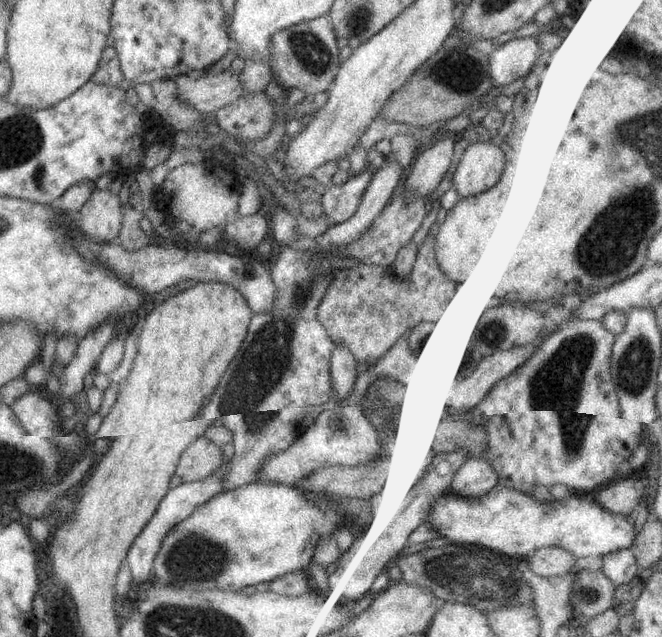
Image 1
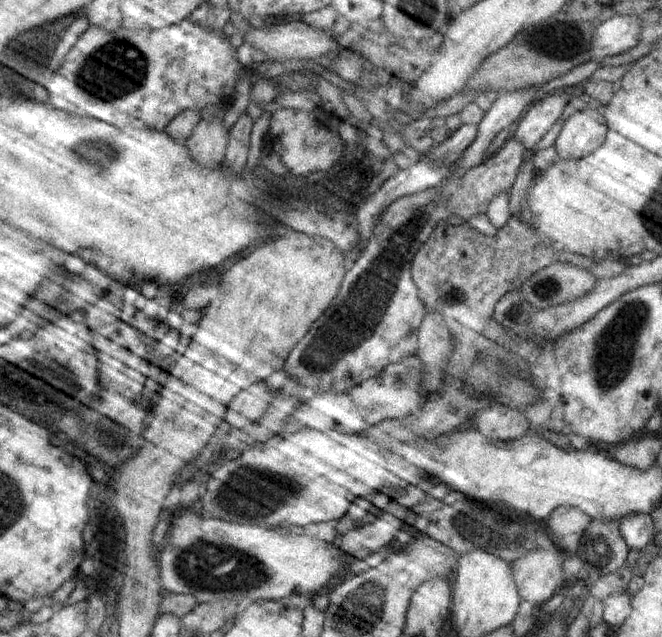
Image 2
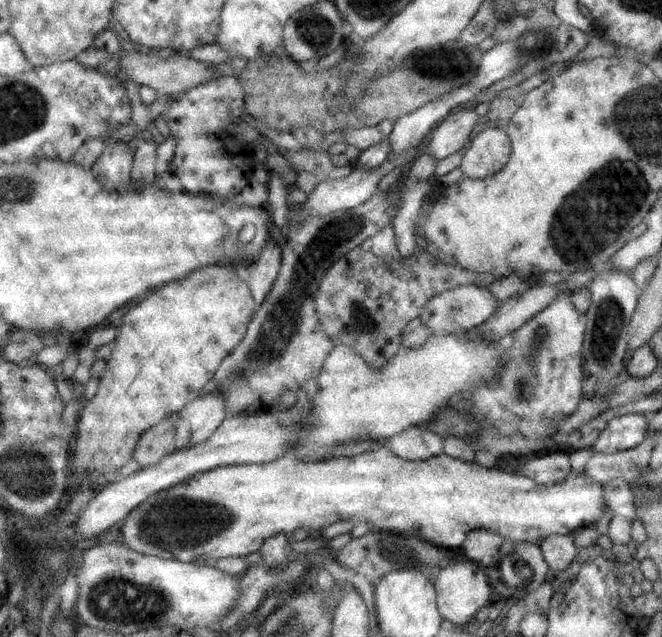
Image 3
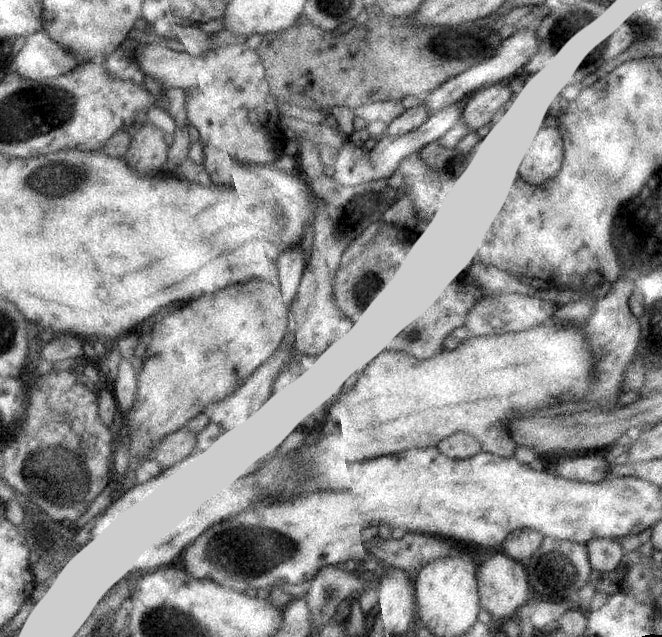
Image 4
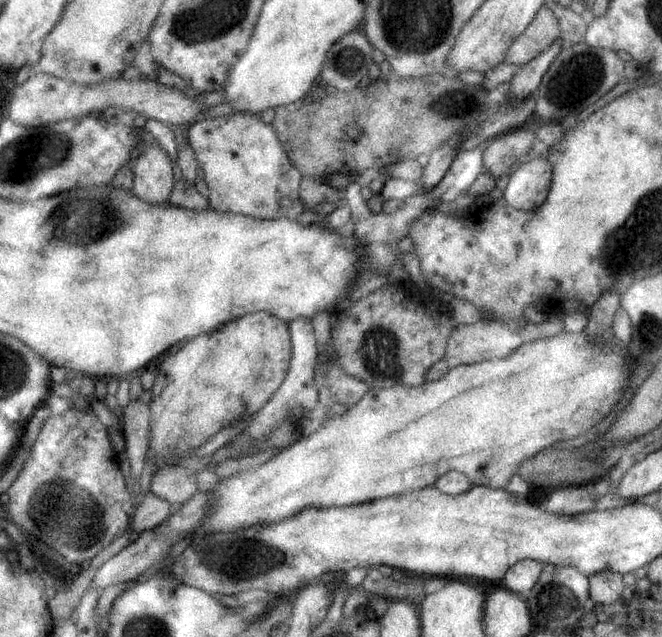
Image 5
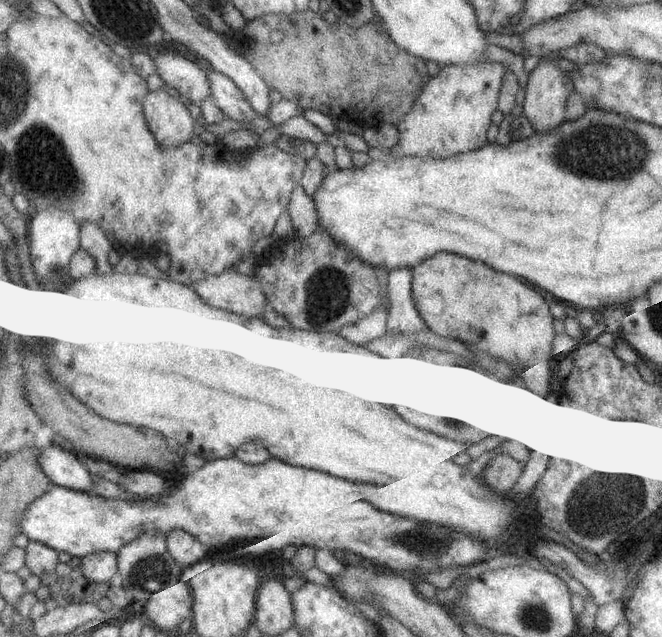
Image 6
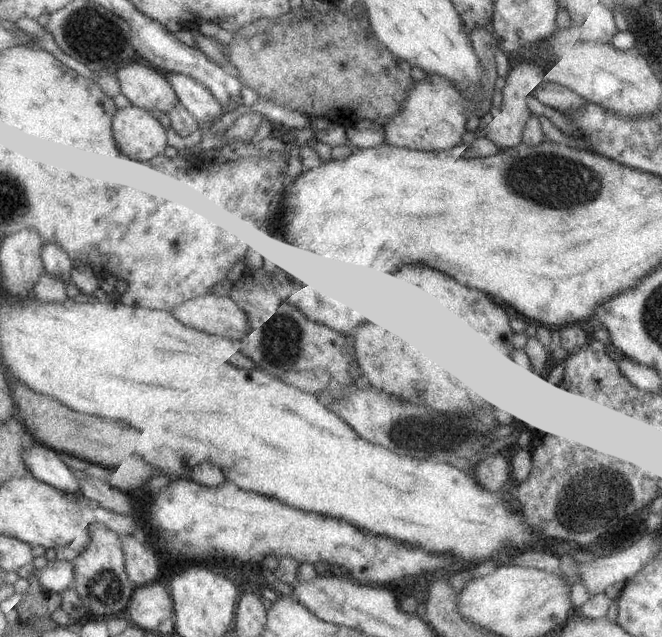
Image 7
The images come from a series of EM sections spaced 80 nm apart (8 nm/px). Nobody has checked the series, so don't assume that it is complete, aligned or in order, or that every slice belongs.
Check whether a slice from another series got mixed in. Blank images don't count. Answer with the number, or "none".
none

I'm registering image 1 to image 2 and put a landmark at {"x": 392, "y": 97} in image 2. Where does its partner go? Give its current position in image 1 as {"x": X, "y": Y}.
{"x": 285, "y": 145}

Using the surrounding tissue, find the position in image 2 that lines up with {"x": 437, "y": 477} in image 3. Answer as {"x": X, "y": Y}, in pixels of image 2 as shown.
{"x": 520, "y": 453}

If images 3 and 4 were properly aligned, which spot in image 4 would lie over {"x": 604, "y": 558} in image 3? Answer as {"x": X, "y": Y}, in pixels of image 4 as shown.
{"x": 649, "y": 560}

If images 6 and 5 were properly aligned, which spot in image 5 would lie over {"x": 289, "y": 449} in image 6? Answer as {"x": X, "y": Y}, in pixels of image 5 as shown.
{"x": 412, "y": 480}

